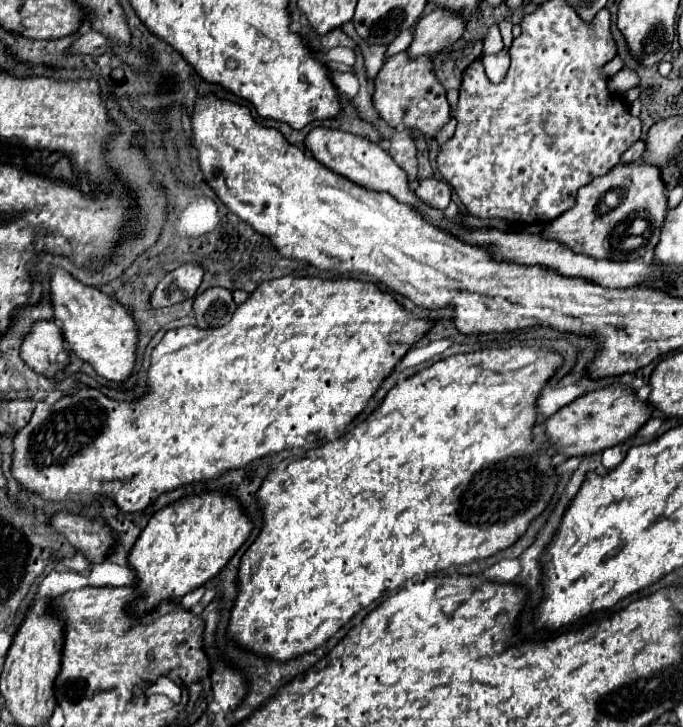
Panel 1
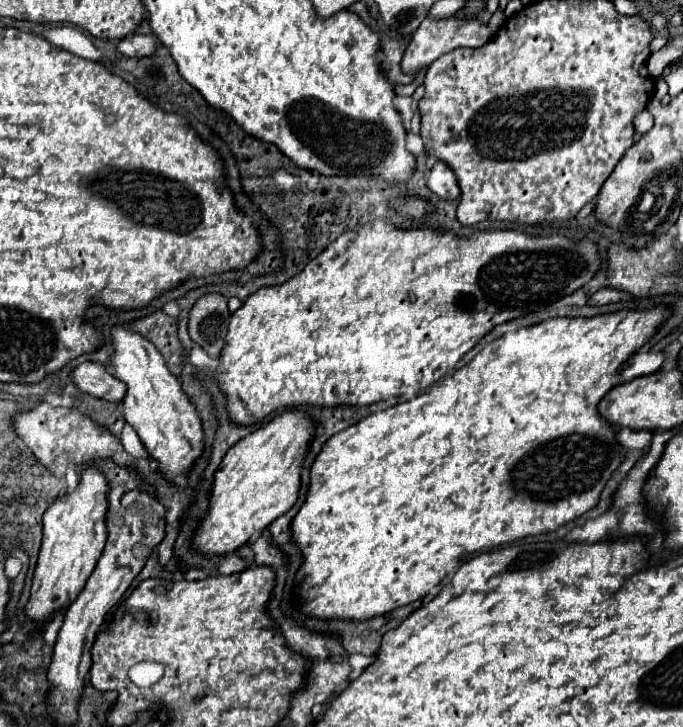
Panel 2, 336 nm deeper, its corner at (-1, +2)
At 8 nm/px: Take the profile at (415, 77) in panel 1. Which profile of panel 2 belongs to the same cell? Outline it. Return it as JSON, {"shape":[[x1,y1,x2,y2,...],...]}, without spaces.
{"shape":[[451,15,445,19,423,19,423,23,419,25,419,29,413,33,411,43,403,55,401,61,401,69,403,73,413,73,417,75,421,67,431,65,437,57,441,57,443,53,449,53,457,47,481,47,491,39,491,31,489,27,479,21,479,17,463,17,463,15]]}

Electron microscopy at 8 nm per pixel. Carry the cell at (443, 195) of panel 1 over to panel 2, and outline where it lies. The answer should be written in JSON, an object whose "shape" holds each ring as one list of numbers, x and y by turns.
{"shape":[[437,161,433,165,433,169,429,173,429,179,427,179,427,187,433,195,437,195,439,199,445,199,445,201,461,195,453,169,449,165,445,165,443,161]]}

